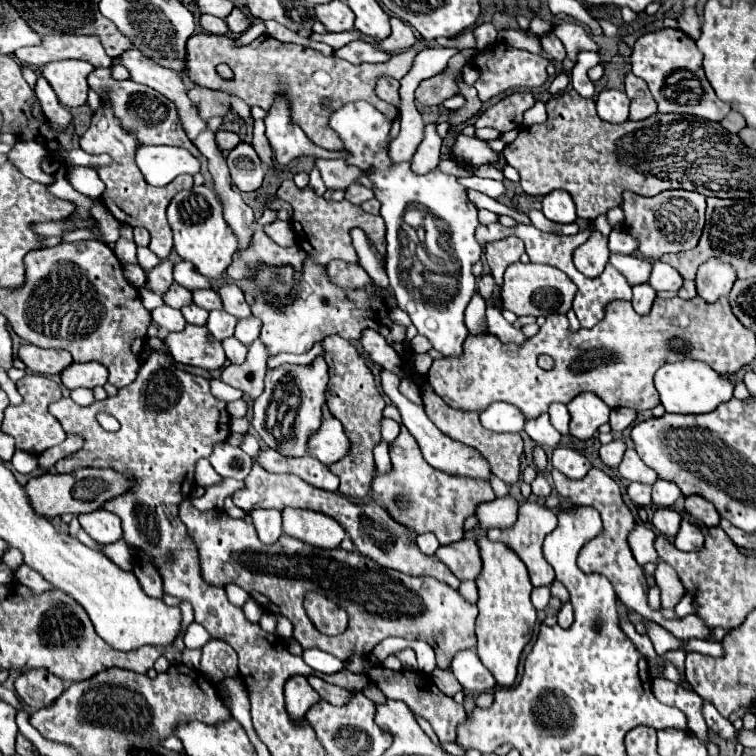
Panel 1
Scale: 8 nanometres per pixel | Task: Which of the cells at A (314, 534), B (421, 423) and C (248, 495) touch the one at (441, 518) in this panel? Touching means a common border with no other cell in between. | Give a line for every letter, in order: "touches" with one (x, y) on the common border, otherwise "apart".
A: apart
B: touches (432, 465)
C: touches (389, 514)

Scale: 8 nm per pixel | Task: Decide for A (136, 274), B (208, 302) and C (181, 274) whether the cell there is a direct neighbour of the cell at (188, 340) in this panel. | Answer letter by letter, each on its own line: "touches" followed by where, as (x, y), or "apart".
A: apart
B: apart
C: apart

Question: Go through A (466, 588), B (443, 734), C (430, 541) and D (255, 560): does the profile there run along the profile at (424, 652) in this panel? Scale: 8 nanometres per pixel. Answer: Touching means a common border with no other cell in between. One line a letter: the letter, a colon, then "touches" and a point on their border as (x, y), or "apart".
A: apart
B: touches (423, 673)
C: apart
D: touches (428, 645)

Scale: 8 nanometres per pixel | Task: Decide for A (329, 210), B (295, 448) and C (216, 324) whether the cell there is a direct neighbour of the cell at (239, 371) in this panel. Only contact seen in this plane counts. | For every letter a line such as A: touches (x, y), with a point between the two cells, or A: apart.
A: touches (264, 346)
B: touches (263, 386)
C: apart

